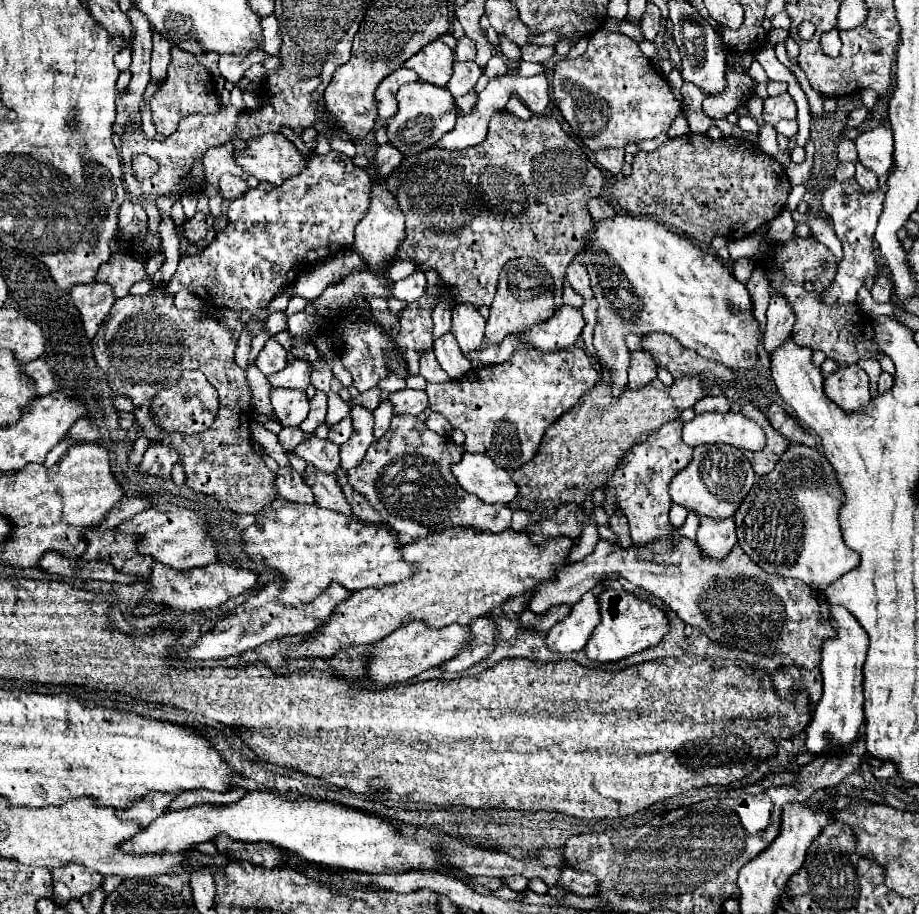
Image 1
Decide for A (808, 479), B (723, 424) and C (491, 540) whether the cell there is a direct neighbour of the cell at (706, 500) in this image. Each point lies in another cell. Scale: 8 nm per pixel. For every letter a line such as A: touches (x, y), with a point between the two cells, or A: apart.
A: touches (746, 496)
B: touches (721, 443)
C: apart

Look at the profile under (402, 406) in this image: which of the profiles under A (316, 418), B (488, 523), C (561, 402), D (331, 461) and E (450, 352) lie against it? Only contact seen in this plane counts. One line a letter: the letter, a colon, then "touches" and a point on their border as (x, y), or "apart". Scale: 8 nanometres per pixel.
A: apart
B: touches (408, 414)
C: touches (427, 399)
D: apart
E: apart

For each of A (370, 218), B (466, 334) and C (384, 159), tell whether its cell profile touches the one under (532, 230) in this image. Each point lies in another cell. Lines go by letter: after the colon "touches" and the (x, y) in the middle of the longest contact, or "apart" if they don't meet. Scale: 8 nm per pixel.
A: touches (402, 213)
B: touches (468, 303)
C: touches (395, 169)

